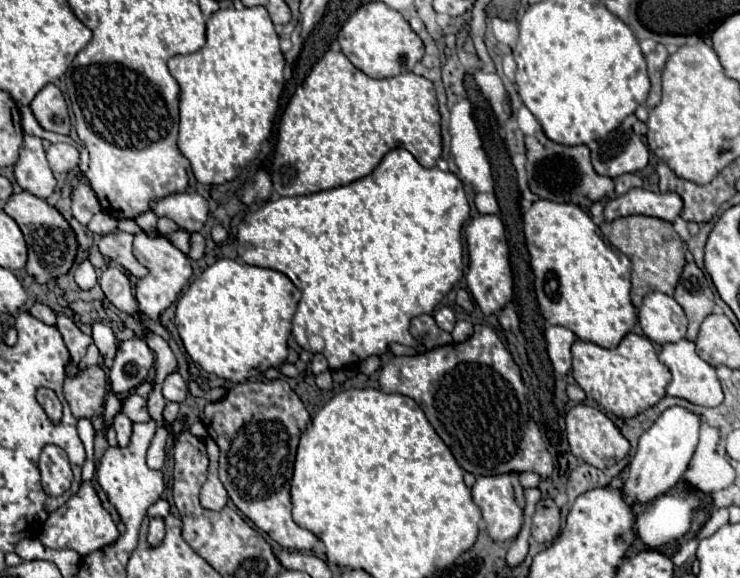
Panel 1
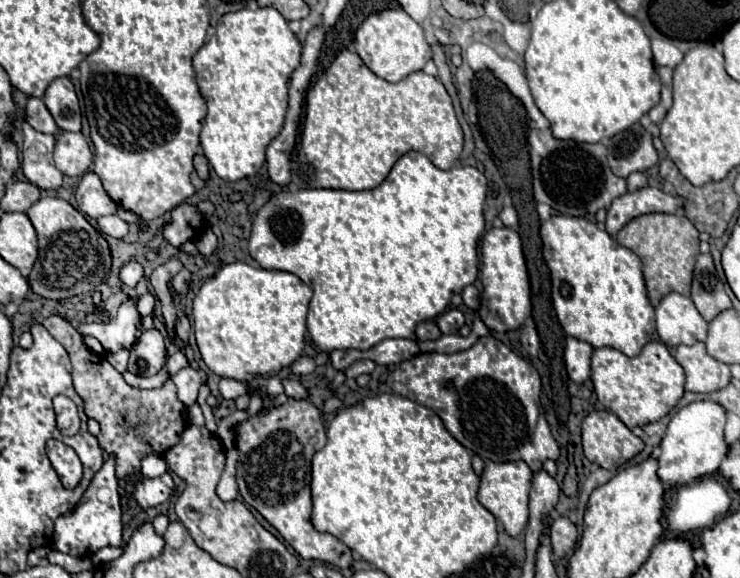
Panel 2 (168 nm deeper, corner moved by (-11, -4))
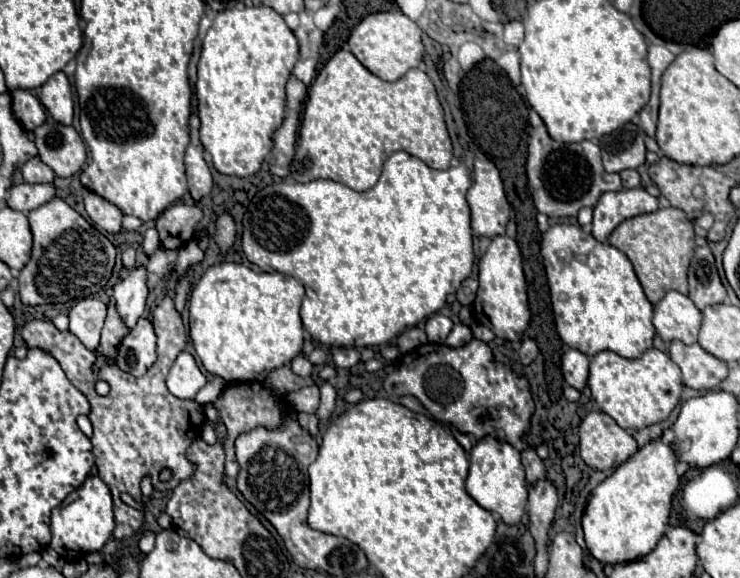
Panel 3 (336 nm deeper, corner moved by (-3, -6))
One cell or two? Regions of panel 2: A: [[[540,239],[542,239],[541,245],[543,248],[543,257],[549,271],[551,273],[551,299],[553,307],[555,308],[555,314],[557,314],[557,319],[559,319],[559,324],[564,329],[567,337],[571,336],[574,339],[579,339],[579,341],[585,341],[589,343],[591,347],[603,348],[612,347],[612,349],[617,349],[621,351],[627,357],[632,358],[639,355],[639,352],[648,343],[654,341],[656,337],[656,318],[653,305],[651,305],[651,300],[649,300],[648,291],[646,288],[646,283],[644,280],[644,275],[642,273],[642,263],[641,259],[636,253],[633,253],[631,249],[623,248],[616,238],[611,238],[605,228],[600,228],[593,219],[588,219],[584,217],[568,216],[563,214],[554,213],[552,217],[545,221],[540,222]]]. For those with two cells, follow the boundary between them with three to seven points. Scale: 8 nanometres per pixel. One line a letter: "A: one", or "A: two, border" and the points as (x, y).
A: one

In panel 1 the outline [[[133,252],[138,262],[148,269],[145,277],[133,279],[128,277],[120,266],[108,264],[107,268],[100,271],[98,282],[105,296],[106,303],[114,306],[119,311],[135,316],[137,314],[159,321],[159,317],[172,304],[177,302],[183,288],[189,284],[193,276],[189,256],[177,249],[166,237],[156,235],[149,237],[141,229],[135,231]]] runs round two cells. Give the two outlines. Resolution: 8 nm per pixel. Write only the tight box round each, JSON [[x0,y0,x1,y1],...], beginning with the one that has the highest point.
[[133,229,193,321],[98,264,137,315]]

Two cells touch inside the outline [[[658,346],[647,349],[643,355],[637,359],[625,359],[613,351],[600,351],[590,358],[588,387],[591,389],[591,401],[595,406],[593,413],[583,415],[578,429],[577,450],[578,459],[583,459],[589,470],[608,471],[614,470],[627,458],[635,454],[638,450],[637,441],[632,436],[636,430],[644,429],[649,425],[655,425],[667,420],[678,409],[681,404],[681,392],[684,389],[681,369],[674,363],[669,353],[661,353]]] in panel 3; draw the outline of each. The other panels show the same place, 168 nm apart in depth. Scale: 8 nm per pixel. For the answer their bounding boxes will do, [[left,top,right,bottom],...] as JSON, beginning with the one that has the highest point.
[[588,346,684,433],[577,408,638,471]]

